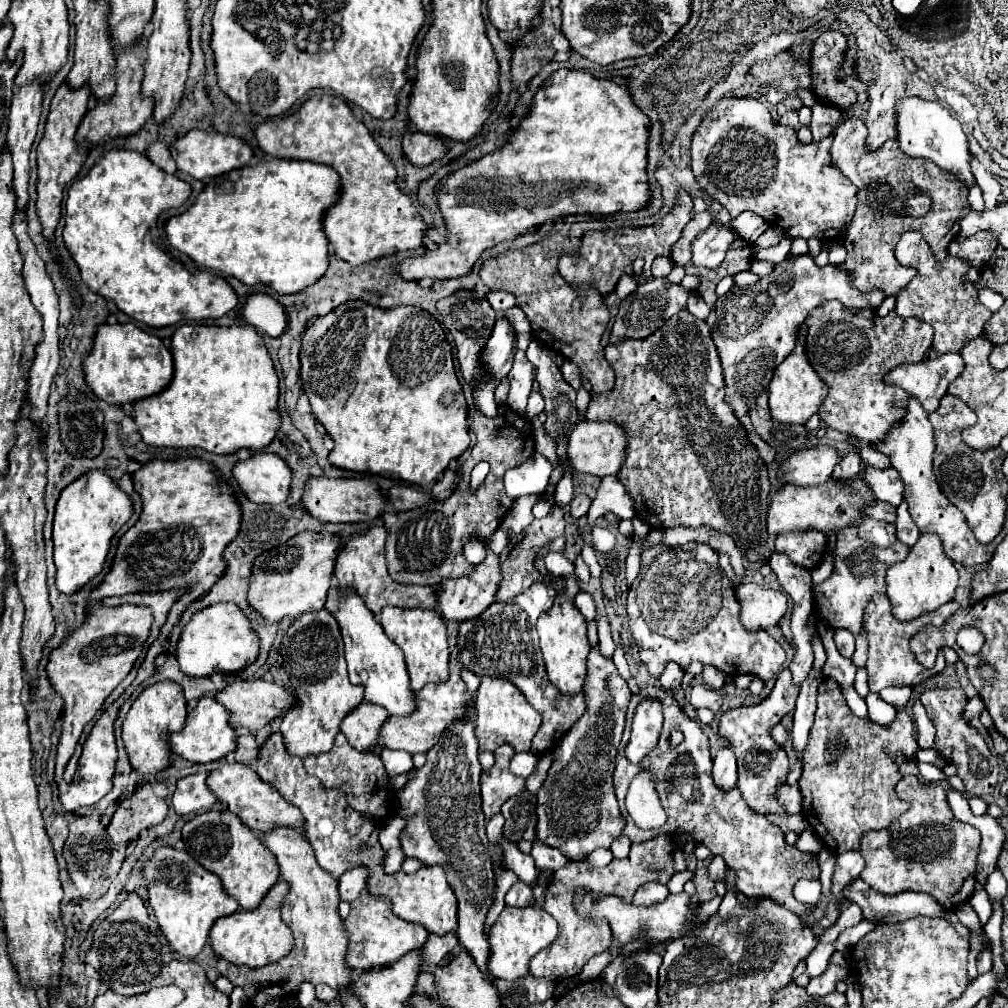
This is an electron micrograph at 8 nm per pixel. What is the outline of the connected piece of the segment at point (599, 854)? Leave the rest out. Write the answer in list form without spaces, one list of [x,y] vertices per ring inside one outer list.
[[[599,848],[599,850],[595,850],[591,856],[587,856],[587,860],[585,860],[585,864],[589,866],[589,868],[603,868],[603,866],[607,866],[609,862],[613,860],[613,854],[611,854],[611,850],[607,848]]]

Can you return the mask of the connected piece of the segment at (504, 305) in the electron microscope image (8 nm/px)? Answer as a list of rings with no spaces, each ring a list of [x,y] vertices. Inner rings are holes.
[[[491,290],[491,292],[487,294],[487,300],[489,300],[489,304],[493,306],[493,310],[495,310],[497,314],[503,314],[503,310],[515,306],[513,294],[509,294],[509,292],[505,292],[505,290]]]

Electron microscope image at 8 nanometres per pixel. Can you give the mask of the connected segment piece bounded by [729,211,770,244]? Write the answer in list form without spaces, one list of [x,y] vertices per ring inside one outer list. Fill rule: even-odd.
[[[751,211],[741,213],[737,218],[732,219],[729,224],[731,230],[753,244],[769,226],[769,222]]]

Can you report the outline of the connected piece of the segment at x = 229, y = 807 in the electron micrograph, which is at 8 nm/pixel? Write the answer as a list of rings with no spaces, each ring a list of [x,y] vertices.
[[[221,762],[221,766],[217,770],[211,770],[207,776],[207,788],[217,796],[219,804],[223,810],[237,814],[239,818],[243,818],[251,830],[255,832],[267,832],[273,826],[293,826],[303,830],[303,816],[301,812],[289,804],[275,788],[271,788],[269,784],[265,784],[257,772],[241,762]]]

